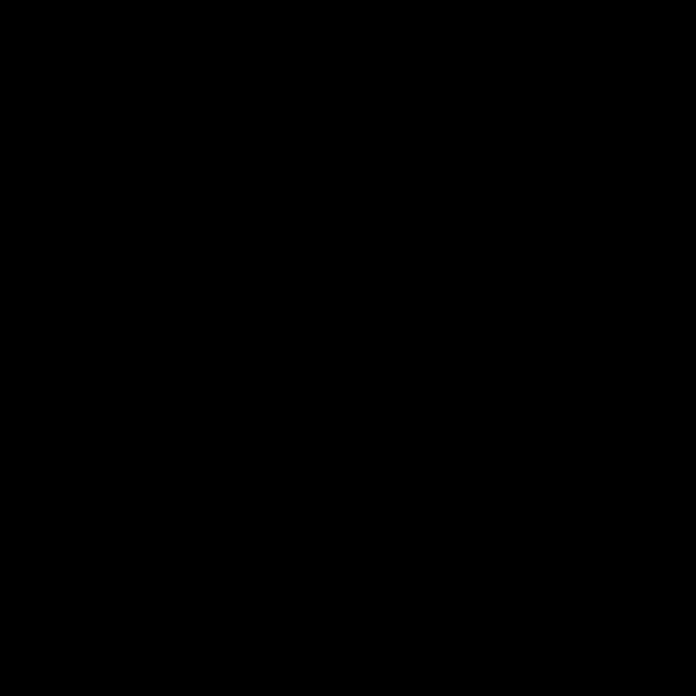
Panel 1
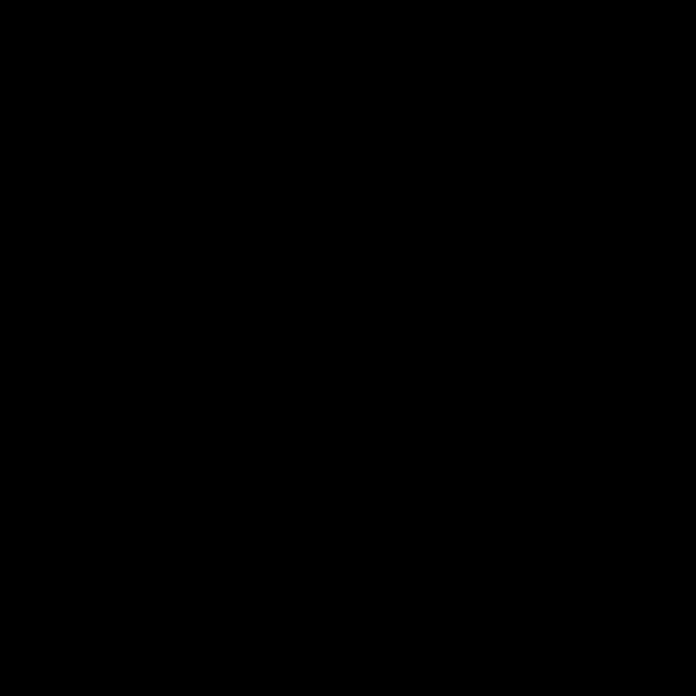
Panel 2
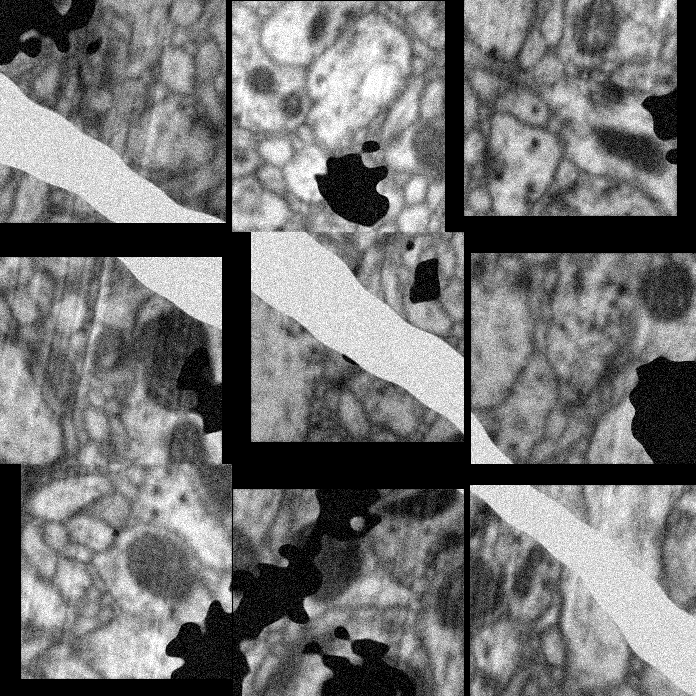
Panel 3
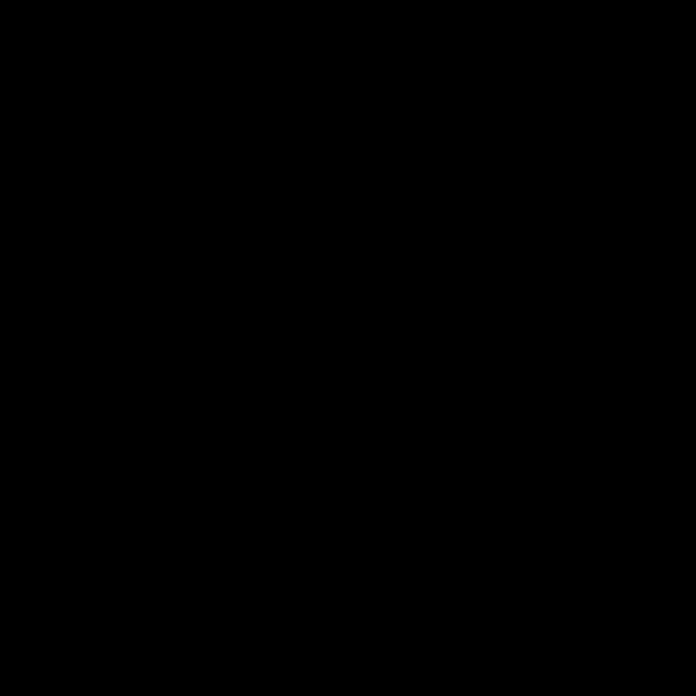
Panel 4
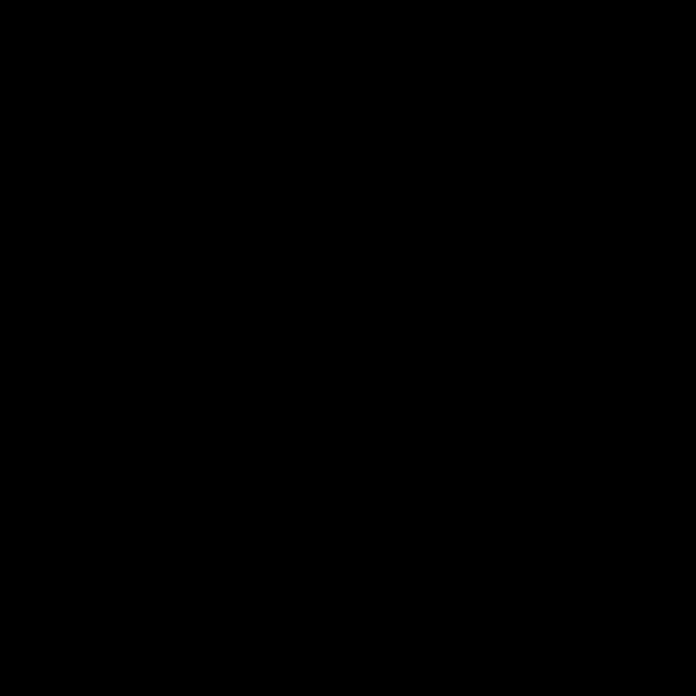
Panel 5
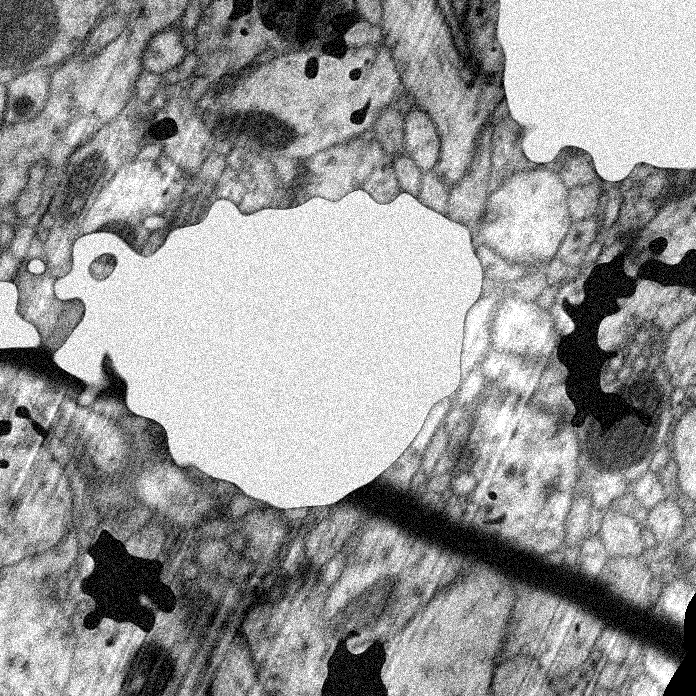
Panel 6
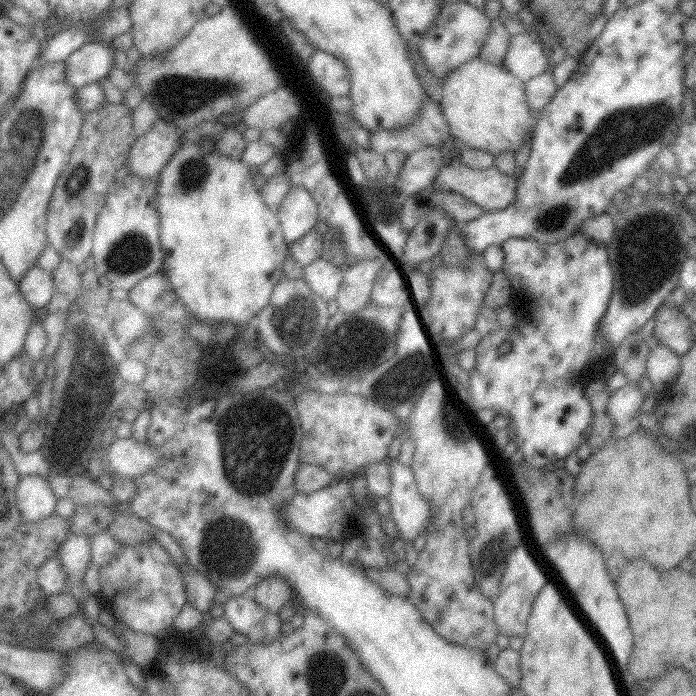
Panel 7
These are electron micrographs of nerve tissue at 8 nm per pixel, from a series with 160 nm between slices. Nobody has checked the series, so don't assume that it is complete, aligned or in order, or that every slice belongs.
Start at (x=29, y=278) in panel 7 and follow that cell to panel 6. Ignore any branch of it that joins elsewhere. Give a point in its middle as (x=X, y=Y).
(x=26, y=245)

